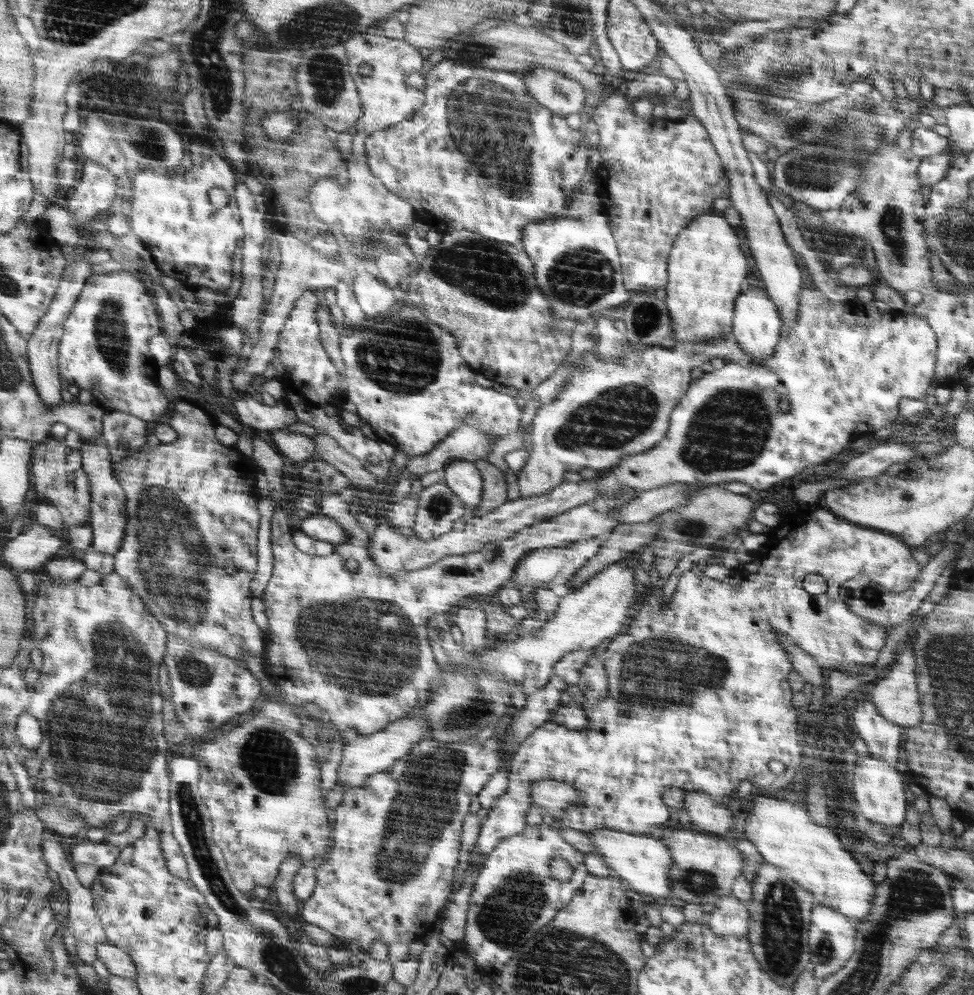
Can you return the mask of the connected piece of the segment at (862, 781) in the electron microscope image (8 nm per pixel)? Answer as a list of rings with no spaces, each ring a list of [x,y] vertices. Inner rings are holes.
[[[873,755],[858,757],[851,768],[852,790],[856,795],[857,811],[878,827],[886,828],[893,836],[898,836],[898,827],[906,816],[906,794],[902,788],[902,778],[889,762],[877,759]]]

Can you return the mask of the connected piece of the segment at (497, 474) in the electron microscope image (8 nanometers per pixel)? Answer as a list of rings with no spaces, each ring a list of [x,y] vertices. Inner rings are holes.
[[[476,459],[476,469],[482,476],[482,499],[479,509],[471,512],[468,517],[482,516],[499,508],[507,502],[507,479],[503,471],[492,465],[487,459]]]

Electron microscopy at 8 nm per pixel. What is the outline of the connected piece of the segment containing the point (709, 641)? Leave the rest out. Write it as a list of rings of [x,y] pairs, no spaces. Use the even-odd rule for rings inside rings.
[[[814,510],[814,512],[801,514],[801,511],[795,513],[792,517],[787,518],[781,525],[774,529],[773,533],[769,536],[768,543],[762,547],[758,556],[754,561],[744,568],[738,568],[735,572],[725,577],[723,580],[717,580],[707,576],[700,577],[694,575],[692,570],[685,571],[680,575],[678,585],[672,594],[670,600],[664,602],[662,589],[652,587],[644,594],[644,600],[640,603],[639,609],[629,623],[626,634],[621,634],[619,637],[612,637],[606,647],[601,649],[599,655],[603,659],[607,669],[608,679],[608,692],[607,697],[601,701],[591,703],[586,698],[579,705],[587,716],[587,727],[582,730],[574,730],[566,728],[560,724],[556,724],[552,720],[546,721],[542,726],[530,733],[530,736],[524,742],[519,744],[519,748],[510,757],[508,761],[509,768],[507,769],[508,782],[507,789],[502,796],[499,796],[494,803],[494,806],[489,810],[486,819],[482,821],[478,839],[476,839],[476,847],[472,849],[470,855],[470,865],[464,871],[462,879],[460,879],[460,886],[464,884],[464,878],[468,876],[468,870],[476,868],[482,860],[486,860],[488,854],[495,850],[495,847],[504,839],[520,834],[525,829],[526,814],[535,807],[531,799],[531,786],[537,780],[557,780],[563,783],[568,783],[570,786],[576,787],[579,794],[579,802],[577,806],[572,806],[569,810],[565,810],[560,822],[563,826],[575,828],[582,832],[590,832],[596,829],[610,829],[617,831],[624,831],[630,834],[648,834],[651,827],[657,824],[665,826],[668,823],[670,810],[667,803],[663,801],[663,794],[668,789],[685,789],[686,791],[704,792],[715,798],[717,802],[726,800],[732,794],[734,788],[739,786],[742,780],[751,780],[754,792],[760,794],[770,794],[774,796],[776,790],[781,790],[783,786],[791,784],[792,778],[796,776],[800,762],[808,756],[812,761],[812,765],[820,766],[820,764],[830,764],[830,756],[832,756],[832,746],[836,742],[842,742],[842,738],[846,742],[853,742],[857,738],[854,725],[836,724],[834,716],[808,716],[808,698],[800,698],[798,700],[798,707],[794,708],[790,704],[792,698],[792,689],[790,683],[787,681],[788,673],[794,671],[794,666],[787,658],[784,647],[780,645],[779,638],[775,637],[776,633],[787,634],[792,639],[792,644],[798,646],[802,652],[810,653],[818,666],[821,666],[825,673],[831,669],[846,670],[852,674],[863,674],[867,671],[866,666],[862,664],[872,664],[878,656],[878,650],[884,646],[884,633],[887,629],[879,624],[875,624],[871,620],[866,620],[857,614],[852,614],[846,606],[846,602],[840,599],[840,590],[843,585],[855,576],[867,576],[868,578],[876,581],[877,584],[883,586],[888,591],[902,592],[903,590],[910,589],[915,581],[918,580],[919,573],[922,572],[922,566],[918,562],[912,560],[908,546],[904,544],[903,538],[900,535],[894,535],[887,531],[881,531],[872,527],[864,527],[857,525],[857,523],[848,522],[847,519],[842,519],[838,515],[834,515],[831,511]],[[808,574],[820,574],[827,582],[827,591],[823,594],[809,594],[803,587],[804,576]],[[776,759],[782,762],[785,766],[785,771],[781,774],[775,774],[768,769],[768,762]]]

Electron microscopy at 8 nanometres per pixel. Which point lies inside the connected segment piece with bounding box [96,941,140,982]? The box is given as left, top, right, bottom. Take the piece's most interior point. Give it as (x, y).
(120, 963)

